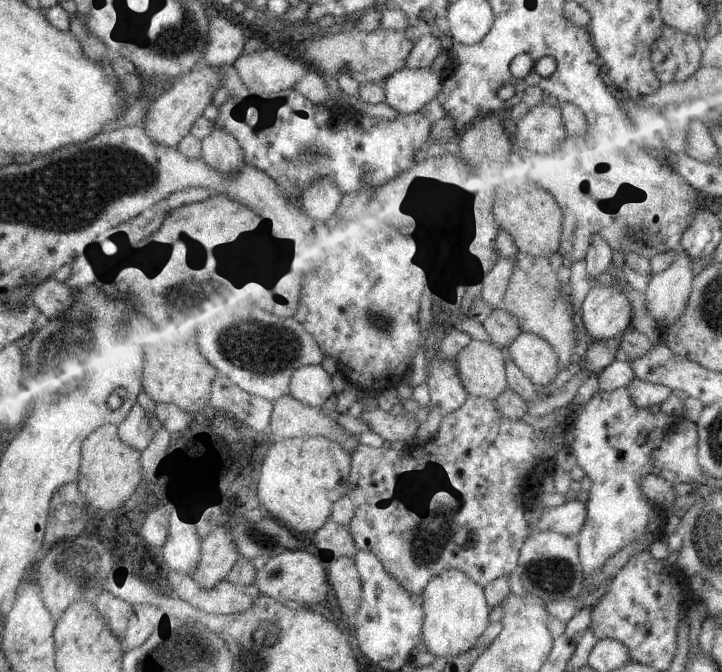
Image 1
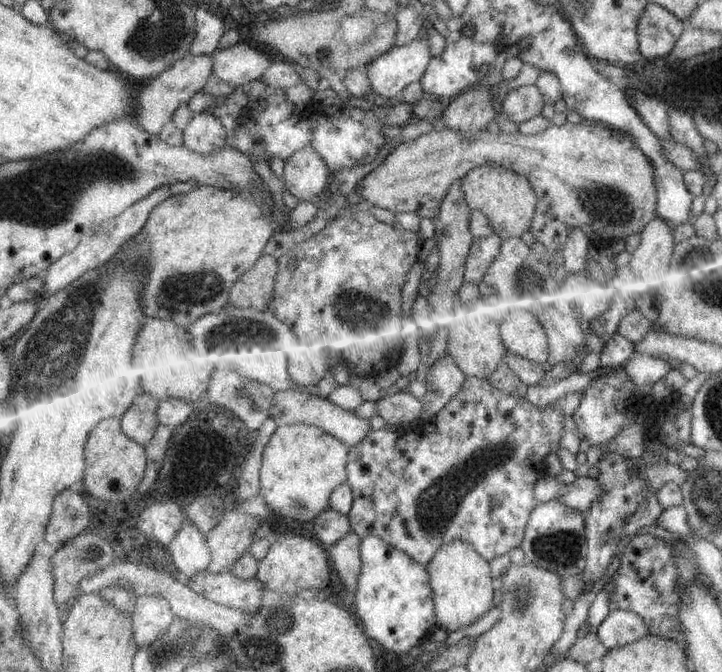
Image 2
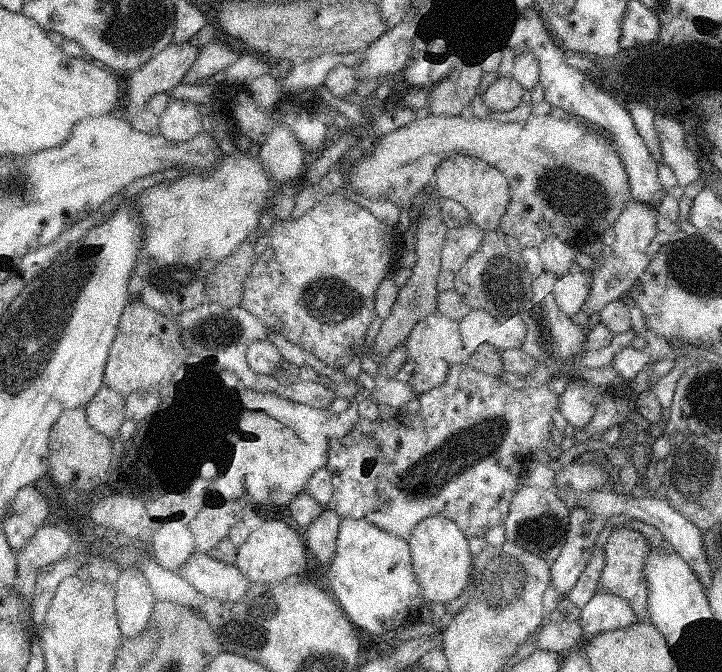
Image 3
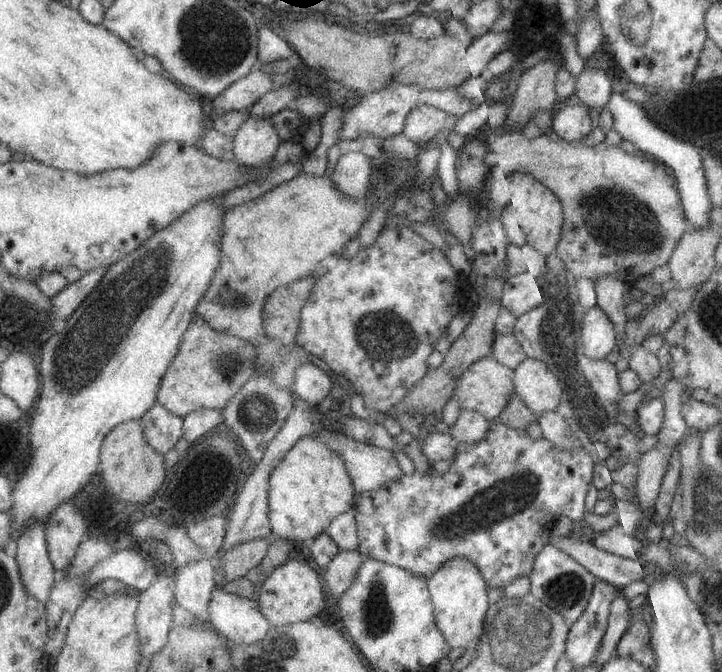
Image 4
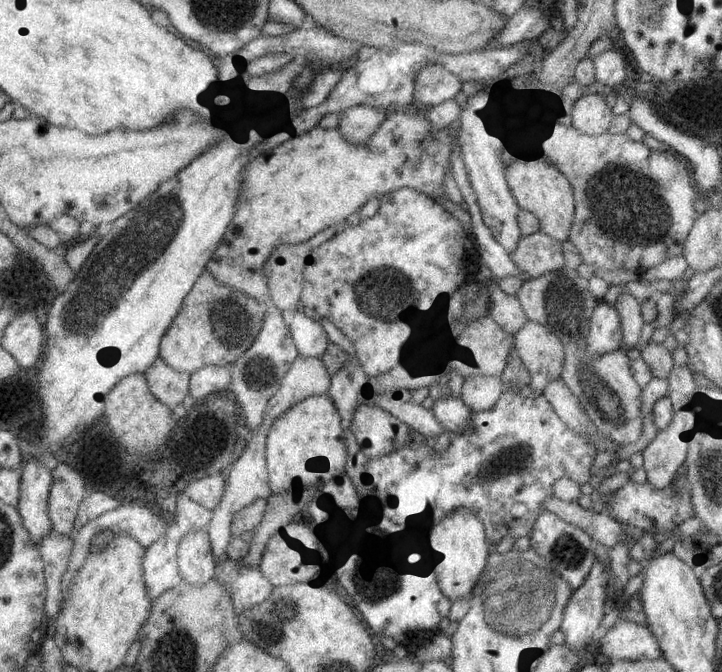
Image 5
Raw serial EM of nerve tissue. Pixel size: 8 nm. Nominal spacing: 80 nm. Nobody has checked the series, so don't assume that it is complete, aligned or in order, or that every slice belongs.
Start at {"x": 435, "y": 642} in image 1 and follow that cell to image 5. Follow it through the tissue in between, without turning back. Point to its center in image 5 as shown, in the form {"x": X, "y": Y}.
{"x": 459, "y": 551}

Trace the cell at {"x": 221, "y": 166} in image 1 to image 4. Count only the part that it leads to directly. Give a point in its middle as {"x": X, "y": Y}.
{"x": 256, "y": 142}

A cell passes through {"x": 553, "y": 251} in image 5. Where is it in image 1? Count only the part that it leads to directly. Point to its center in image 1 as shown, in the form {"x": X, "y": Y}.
{"x": 493, "y": 291}

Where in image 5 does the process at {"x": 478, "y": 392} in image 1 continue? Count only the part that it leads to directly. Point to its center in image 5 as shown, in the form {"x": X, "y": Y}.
{"x": 482, "y": 349}

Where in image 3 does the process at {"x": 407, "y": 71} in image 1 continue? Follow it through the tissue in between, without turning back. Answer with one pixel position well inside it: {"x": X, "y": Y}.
{"x": 389, "y": 53}

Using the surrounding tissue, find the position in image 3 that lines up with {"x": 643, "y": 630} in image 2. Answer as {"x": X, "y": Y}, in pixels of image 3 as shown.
{"x": 623, "y": 617}

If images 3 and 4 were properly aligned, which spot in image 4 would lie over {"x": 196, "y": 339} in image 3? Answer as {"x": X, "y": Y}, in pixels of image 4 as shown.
{"x": 252, "y": 365}

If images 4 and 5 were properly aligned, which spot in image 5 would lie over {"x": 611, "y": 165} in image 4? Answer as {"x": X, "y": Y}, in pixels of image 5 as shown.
{"x": 627, "y": 156}

